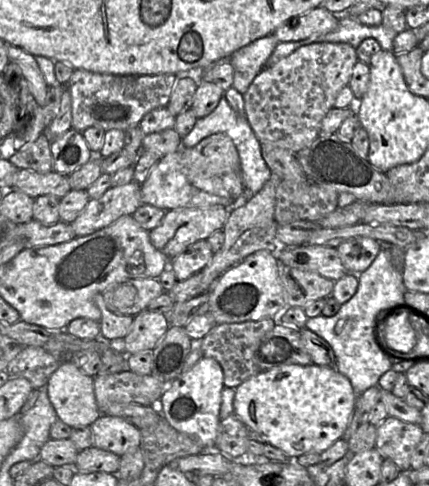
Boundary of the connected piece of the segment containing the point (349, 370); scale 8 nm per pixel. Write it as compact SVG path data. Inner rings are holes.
M381 249L372 264L364 272L358 274L358 280L356 293L349 301L341 305L334 316L308 318L305 327L323 338L332 347L336 358L335 368L349 379L356 394L360 395L368 388L377 386L380 377L392 369L391 359L383 354L375 341L374 325L383 310L396 303L404 303L404 296L408 290L403 283L402 272L398 271L392 263L391 250Z

